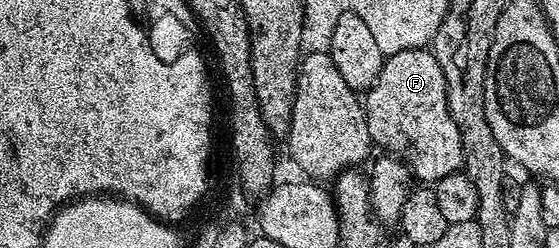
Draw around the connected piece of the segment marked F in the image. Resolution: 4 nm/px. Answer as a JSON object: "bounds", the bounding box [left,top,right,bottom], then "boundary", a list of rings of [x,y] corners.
{"bounds":[365,48,463,184],"boundary":[[[420,48],[386,55],[379,78],[365,94],[367,127],[372,143],[391,142],[395,126],[411,141],[415,151],[409,157],[413,174],[420,183],[433,184],[439,178],[458,174],[463,170],[461,132],[453,124],[447,103],[447,85],[430,49]]]}

